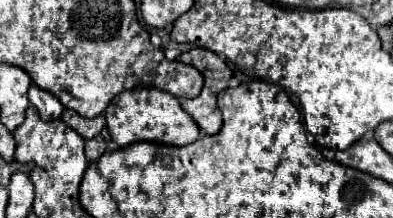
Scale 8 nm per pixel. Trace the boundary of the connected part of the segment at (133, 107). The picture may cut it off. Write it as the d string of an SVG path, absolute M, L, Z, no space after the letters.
M136 87L132 91L120 93L106 109L106 125L112 141L118 147L126 147L136 141L154 141L168 145L188 145L200 137L200 127L196 121L182 109L180 101L172 93L154 89L154 87Z

